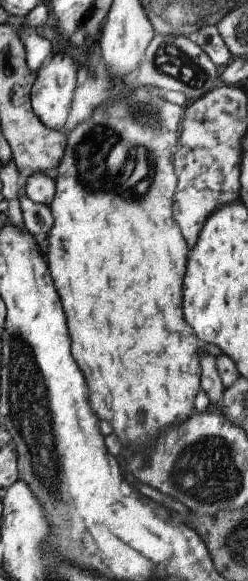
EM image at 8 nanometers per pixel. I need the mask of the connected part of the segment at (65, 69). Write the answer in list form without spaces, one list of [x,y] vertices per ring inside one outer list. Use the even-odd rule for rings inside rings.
[[[66,54],[52,56],[46,68],[39,69],[32,89],[31,103],[37,119],[50,130],[62,131],[66,126],[76,90],[78,65]]]

